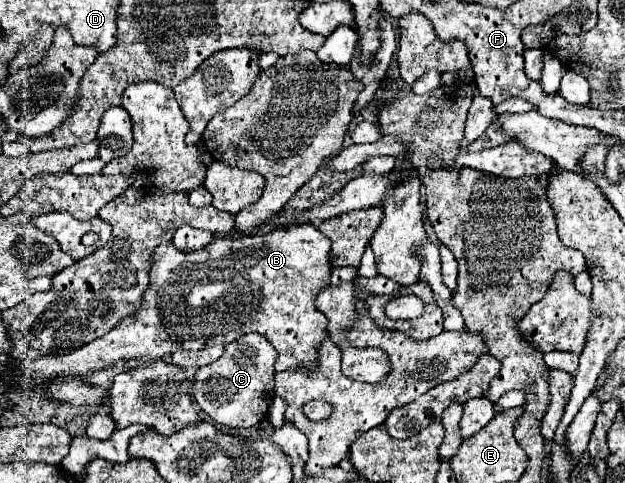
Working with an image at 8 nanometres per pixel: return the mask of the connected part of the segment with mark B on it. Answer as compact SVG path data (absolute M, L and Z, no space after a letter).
M312 223L292 225L292 227L284 227L284 229L272 229L270 233L262 233L262 235L256 233L256 235L248 235L248 237L236 237L236 239L214 239L210 245L206 245L204 249L194 251L194 253L182 253L182 251L174 249L172 243L166 243L166 245L162 243L154 251L152 269L150 269L150 287L144 293L142 305L140 305L136 315L126 317L116 329L112 329L104 337L94 339L92 343L88 343L88 345L84 345L84 347L80 347L80 349L72 351L72 353L46 355L46 357L38 357L34 361L28 361L28 363L18 363L16 371L22 371L22 377L30 379L32 383L34 381L42 383L42 381L48 381L48 379L54 379L54 377L86 375L90 371L98 371L98 369L104 369L104 367L110 367L110 365L116 365L116 363L122 363L122 361L128 361L128 359L136 359L136 357L152 357L154 359L154 357L168 357L178 349L182 349L182 351L198 351L198 349L204 349L204 347L210 347L210 345L228 345L228 343L240 339L246 333L260 333L276 347L276 351L278 351L278 358L274 364L276 372L286 371L286 369L300 369L300 367L302 369L316 369L318 367L318 345L328 337L328 329L326 329L328 325L326 325L326 317L314 307L314 297L320 293L320 289L330 285L328 253L330 253L330 239L326 239L324 233L320 233Z

